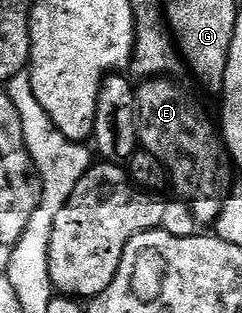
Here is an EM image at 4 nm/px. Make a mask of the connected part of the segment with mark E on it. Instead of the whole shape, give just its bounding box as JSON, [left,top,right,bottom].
[135,76,226,223]

